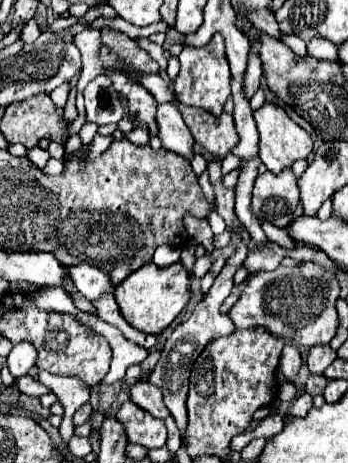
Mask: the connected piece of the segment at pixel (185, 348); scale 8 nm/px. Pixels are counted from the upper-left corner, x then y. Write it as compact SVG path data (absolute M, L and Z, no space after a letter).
M234 233L232 235L232 243L236 243L236 253L230 257L230 259L226 259L226 265L224 265L224 269L216 275L216 281L214 281L214 285L212 285L212 289L208 291L208 295L202 299L202 303L194 309L194 313L190 315L190 319L188 321L184 321L182 325L178 325L176 329L174 329L174 333L170 335L170 339L166 341L166 345L164 345L164 351L162 351L162 359L156 363L156 367L154 367L154 371L152 371L152 375L150 375L150 383L154 383L160 391L162 391L162 395L164 395L164 405L168 407L168 411L170 411L170 415L174 417L174 421L176 421L176 425L178 425L178 429L180 431L184 431L186 429L186 417L188 417L188 413L186 413L186 397L188 397L188 377L190 377L190 369L192 369L192 363L196 361L196 357L202 353L202 349L210 343L210 341L214 341L214 337L224 337L224 335L230 335L230 333L234 333L234 323L230 321L230 317L224 317L224 315L220 315L218 313L218 307L222 305L222 301L230 295L230 291L232 291L232 285L234 285L234 273L236 273L236 269L244 263L244 259L246 259L246 253L248 253L248 249L246 249L246 245L240 241L240 237Z

